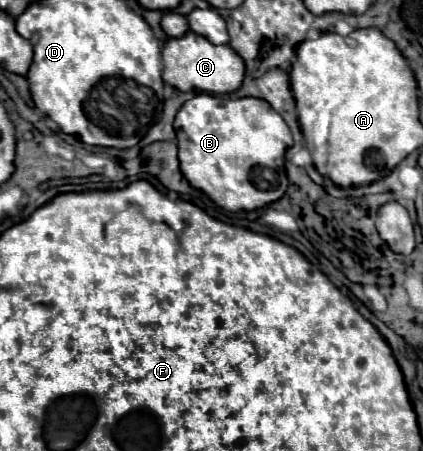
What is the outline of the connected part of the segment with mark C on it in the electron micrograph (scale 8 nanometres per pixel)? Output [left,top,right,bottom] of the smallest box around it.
[161,31,245,95]

